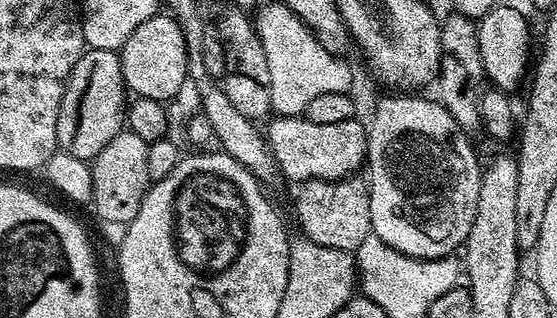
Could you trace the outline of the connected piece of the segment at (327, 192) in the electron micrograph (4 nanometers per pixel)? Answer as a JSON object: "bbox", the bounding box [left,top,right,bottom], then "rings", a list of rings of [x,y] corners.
{"bbox":[295,178,372,253],"rings":[[[360,178],[347,180],[306,180],[295,185],[296,188],[296,220],[307,239],[312,240],[318,246],[330,246],[334,250],[355,253],[362,242],[372,235],[372,223],[370,222],[370,194],[368,184],[360,181]]]}

